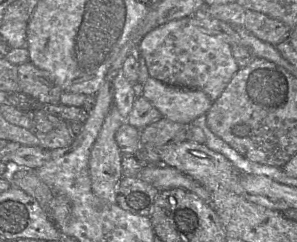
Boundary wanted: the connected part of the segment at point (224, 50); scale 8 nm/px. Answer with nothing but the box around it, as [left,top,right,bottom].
[137,17,239,102]

